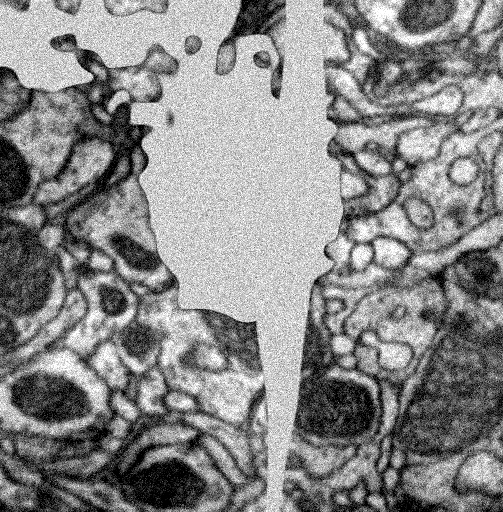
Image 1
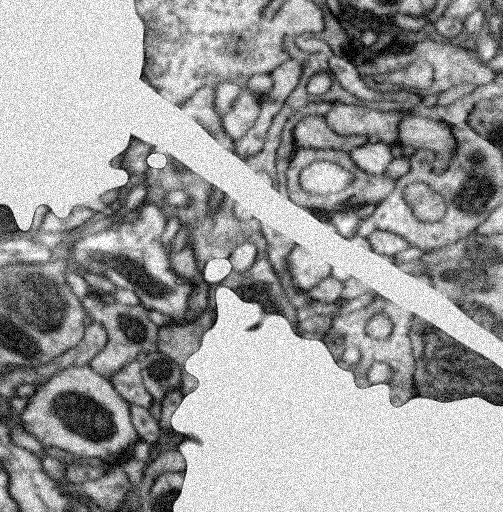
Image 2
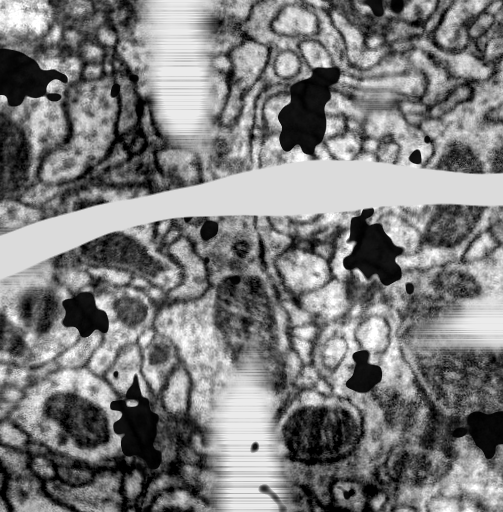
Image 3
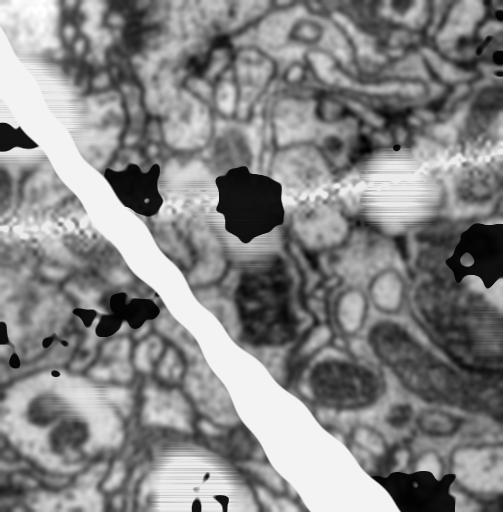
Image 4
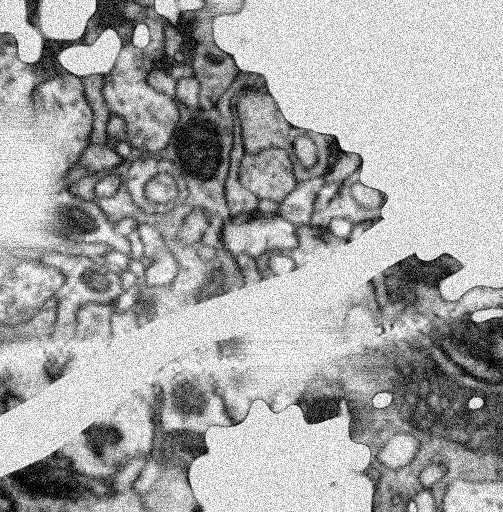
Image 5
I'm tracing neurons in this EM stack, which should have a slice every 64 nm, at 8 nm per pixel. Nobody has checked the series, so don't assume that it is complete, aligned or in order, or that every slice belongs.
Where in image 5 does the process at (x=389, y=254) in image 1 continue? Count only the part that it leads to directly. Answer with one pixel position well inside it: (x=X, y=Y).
(x=339, y=228)

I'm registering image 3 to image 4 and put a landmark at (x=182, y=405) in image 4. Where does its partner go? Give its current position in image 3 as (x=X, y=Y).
(x=192, y=426)

